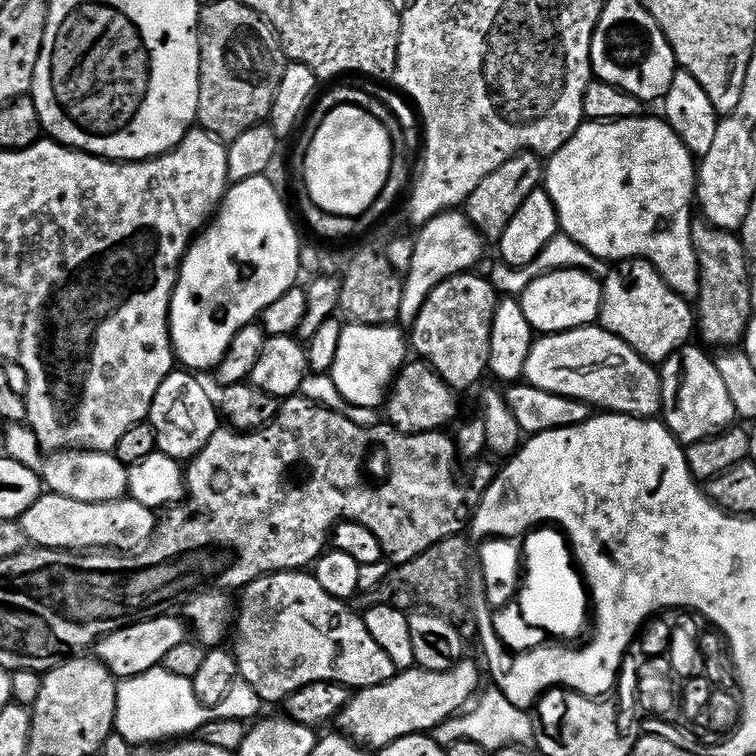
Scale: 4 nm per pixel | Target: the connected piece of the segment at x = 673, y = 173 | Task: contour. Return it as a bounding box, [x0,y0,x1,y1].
[542,114,700,298]

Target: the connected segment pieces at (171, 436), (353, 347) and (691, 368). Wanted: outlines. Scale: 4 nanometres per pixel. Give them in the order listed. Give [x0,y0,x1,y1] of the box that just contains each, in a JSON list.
[[150,370,222,462],[330,322,410,409],[660,346,738,444]]

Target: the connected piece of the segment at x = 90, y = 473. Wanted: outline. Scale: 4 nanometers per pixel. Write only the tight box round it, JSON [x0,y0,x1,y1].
[5,426,128,502]

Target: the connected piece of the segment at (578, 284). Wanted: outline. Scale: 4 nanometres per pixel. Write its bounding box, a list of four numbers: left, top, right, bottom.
[519,270,604,334]

